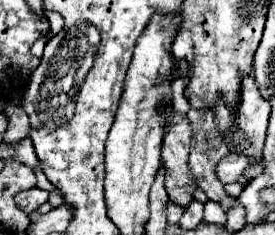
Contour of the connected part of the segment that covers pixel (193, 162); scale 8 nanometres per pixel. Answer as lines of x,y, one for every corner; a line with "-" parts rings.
191,107
187,111
187,117
193,127
191,137
191,153
189,153
189,169
197,185
205,191
205,195
213,201
219,201
223,209
231,205
231,197
223,191
223,183
215,177
215,165
227,157
229,149
223,143
217,125
215,115
209,107

